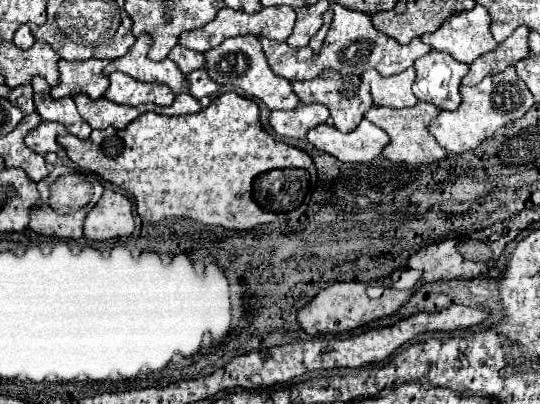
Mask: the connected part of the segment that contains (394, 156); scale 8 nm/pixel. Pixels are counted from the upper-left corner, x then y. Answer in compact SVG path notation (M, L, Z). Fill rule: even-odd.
M419 101L411 109L391 109L391 107L371 107L365 117L387 131L389 135L389 145L383 149L383 157L393 161L393 163L409 163L409 165L421 165L421 163L435 163L447 157L447 151L437 143L437 139L429 133L429 123L441 113L439 107L433 103Z

